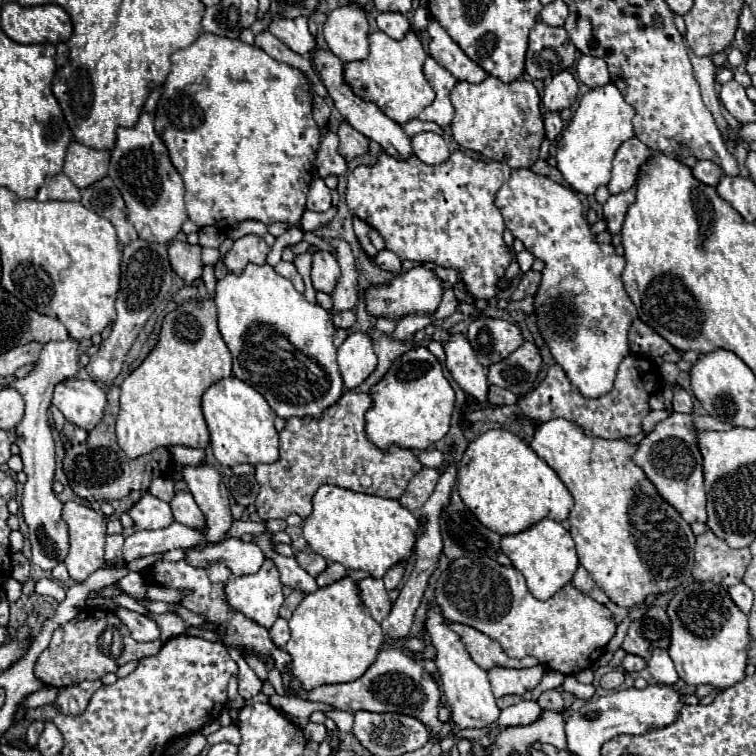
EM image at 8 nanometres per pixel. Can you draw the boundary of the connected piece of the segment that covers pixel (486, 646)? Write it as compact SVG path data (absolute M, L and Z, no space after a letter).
M447 623L447 627L451 627L461 637L471 659L485 671L489 671L491 667L517 667L519 669L519 667L533 667L539 663L535 657L531 657L531 659L509 659L495 639L483 635L481 631L473 629L469 625L463 625L463 623L451 623L449 625Z

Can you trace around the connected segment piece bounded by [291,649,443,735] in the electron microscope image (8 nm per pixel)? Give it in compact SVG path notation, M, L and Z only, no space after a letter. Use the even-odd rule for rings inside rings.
M381 649L377 655L377 661L357 679L351 683L339 683L339 685L321 685L313 691L303 691L297 681L291 683L291 687L297 691L297 697L307 701L323 701L333 705L335 709L355 713L355 711L373 711L373 713L401 713L419 719L433 735L437 735L443 727L439 721L439 703L441 703L441 691L433 677L423 669L421 663L411 659L399 649Z

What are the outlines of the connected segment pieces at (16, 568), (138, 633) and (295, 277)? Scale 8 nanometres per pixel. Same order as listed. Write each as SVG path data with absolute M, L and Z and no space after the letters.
M15 553L15 555L11 557L11 561L13 561L13 573L11 573L11 577L17 579L19 583L27 583L27 581L29 581L31 563L23 557L23 553Z
M115 607L113 613L129 629L129 633L135 641L157 641L159 639L161 631L159 631L159 625L153 619L149 619L145 615L139 615L135 611L123 609L123 607Z
M279 261L275 267L273 267L281 277L285 277L285 279L289 279L293 285L295 285L295 289L299 291L299 293L303 293L305 291L305 285L303 285L303 279L301 279L301 275L299 275L299 271L295 269L295 265L293 263L285 263L285 261Z

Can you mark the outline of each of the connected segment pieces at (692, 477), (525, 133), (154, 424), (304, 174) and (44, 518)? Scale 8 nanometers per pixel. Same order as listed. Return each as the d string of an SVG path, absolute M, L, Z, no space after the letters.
M671 413L667 419L659 421L651 433L647 433L641 443L637 445L637 451L631 455L633 463L639 465L647 479L655 485L657 493L673 505L679 515L687 523L705 523L707 521L707 511L705 511L705 489L703 489L703 467L701 467L701 453L697 449L697 439L695 431L697 429L717 429L723 431L727 429L725 423L711 415L683 415L683 413Z
M487 77L477 85L459 81L451 91L451 103L455 107L451 131L459 147L477 151L487 159L503 161L511 169L527 169L539 159L545 129L541 117L541 99L531 81L517 79L513 83L503 83L495 77Z
M191 299L171 311L161 327L159 343L147 359L121 383L121 411L117 417L117 441L129 459L151 453L157 447L185 445L205 449L209 445L209 429L201 413L201 395L219 379L231 375L231 353L217 329L217 307L211 299Z
M201 33L199 39L185 47L179 49L173 57L173 67L171 73L165 81L163 87L163 95L157 103L155 109L155 131L161 137L161 141L165 143L171 163L175 165L175 169L179 171L183 183L185 183L185 205L187 205L187 215L189 219L197 225L197 227L215 227L219 231L227 231L227 227L231 229L233 225L253 219L253 221L261 221L265 225L269 223L285 223L287 229L301 229L301 217L305 213L305 201L307 201L307 191L309 191L309 181L313 175L313 159L317 155L317 147L319 147L319 127L313 121L311 115L311 87L305 79L305 75L299 69L293 69L285 63L279 63L275 59L271 59L263 49L255 47L255 45L247 45L239 39L227 39L227 37L217 37L211 33Z
M67 339L59 343L45 343L41 355L33 369L23 377L11 383L25 401L25 417L17 425L17 445L21 449L21 459L27 473L27 483L23 489L23 517L31 529L29 541L33 547L33 563L45 571L51 571L57 563L67 557L69 551L69 533L67 525L61 519L63 503L53 495L53 473L55 473L55 443L51 437L51 423L47 417L53 389L57 383L71 379L79 371L79 357L77 357L77 341Z

